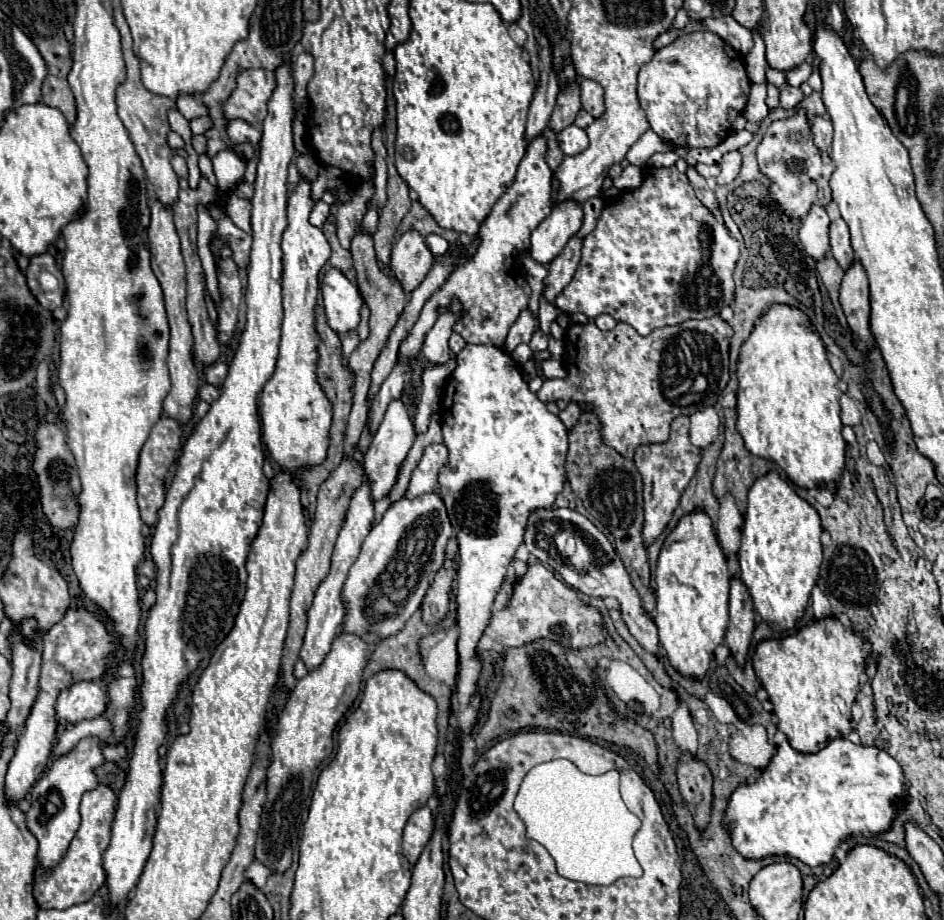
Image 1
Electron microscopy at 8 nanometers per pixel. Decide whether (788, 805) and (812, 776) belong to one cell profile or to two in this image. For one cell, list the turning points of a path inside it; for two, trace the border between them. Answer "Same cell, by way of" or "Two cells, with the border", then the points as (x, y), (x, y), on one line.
Same cell, by way of (805, 807)

